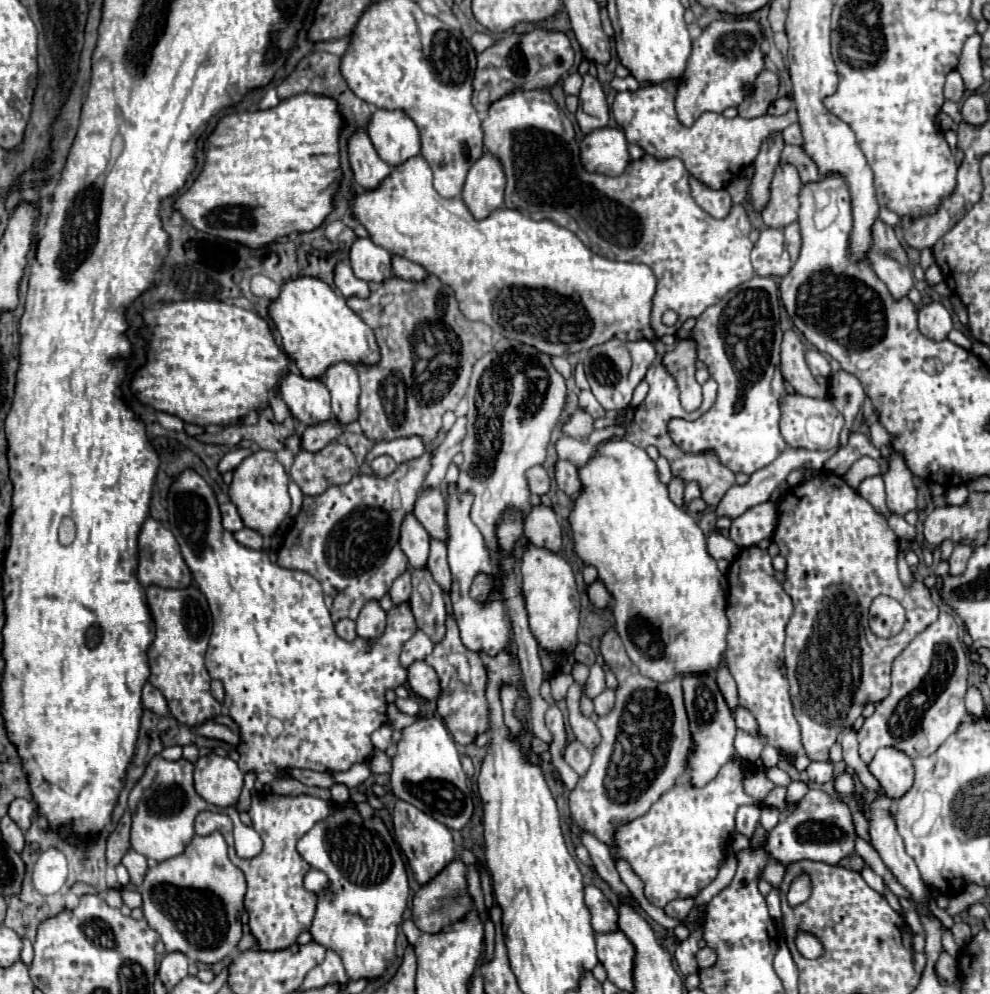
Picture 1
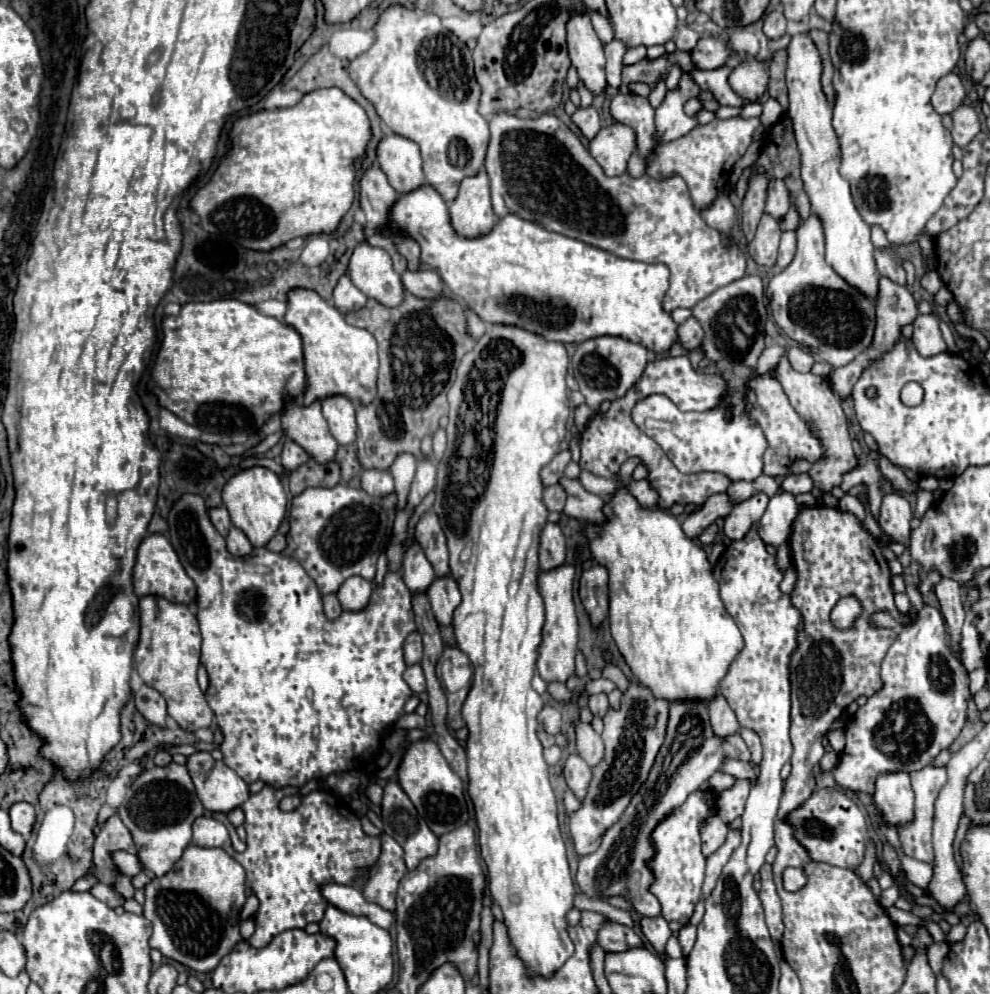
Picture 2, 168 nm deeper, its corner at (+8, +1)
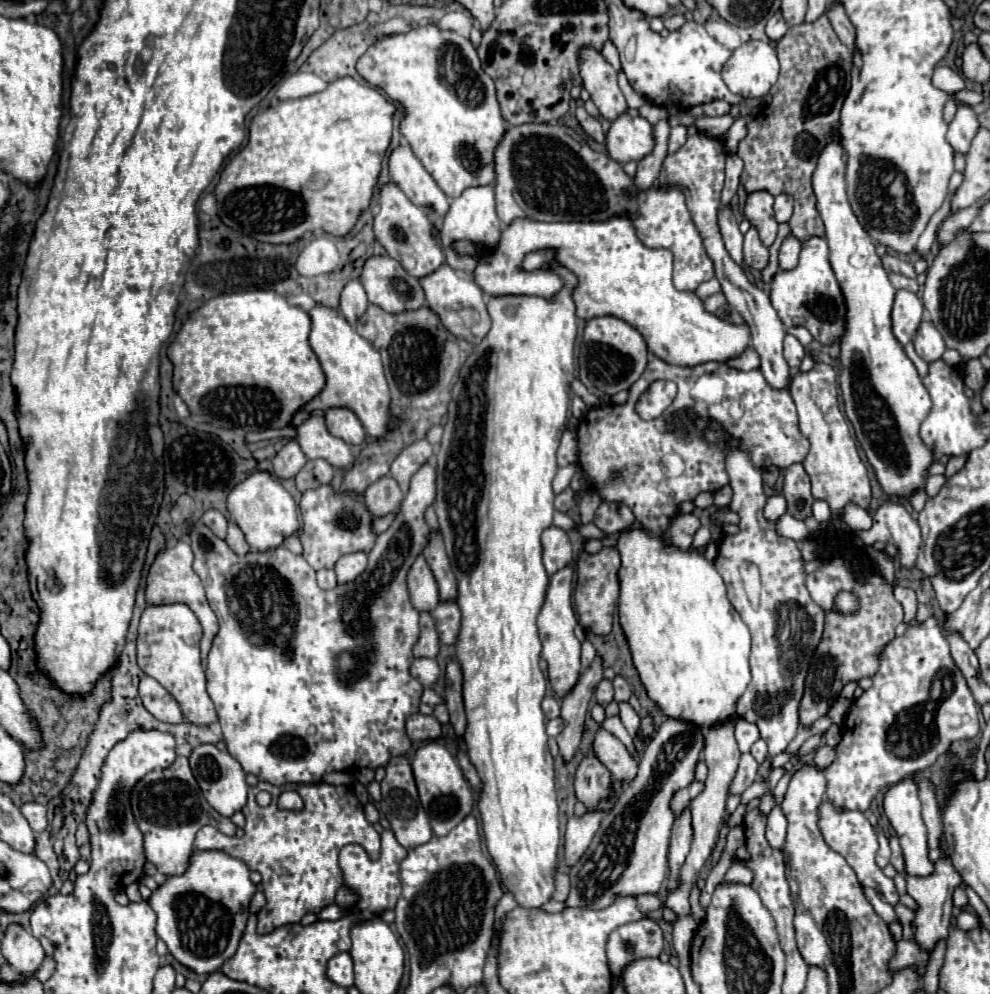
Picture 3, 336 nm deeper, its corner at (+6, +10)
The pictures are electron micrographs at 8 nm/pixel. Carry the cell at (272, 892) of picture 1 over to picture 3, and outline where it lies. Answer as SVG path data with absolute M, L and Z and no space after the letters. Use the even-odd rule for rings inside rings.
M259 782L257 786L249 788L249 800L245 804L245 834L241 838L235 836L225 836L221 832L217 832L213 826L203 826L197 832L195 838L195 848L197 850L221 850L227 852L233 858L243 860L251 870L257 870L263 880L263 894L267 898L267 904L259 910L259 924L257 924L257 932L259 934L269 934L279 926L285 924L295 924L299 922L307 912L321 912L321 908L335 904L335 894L337 890L343 886L343 874L337 862L337 854L345 844L361 844L371 860L379 858L379 848L381 848L381 838L377 834L377 830L367 822L365 814L363 814L363 806L357 800L357 796L353 794L353 790L349 786L333 786L333 784L285 784L283 788L273 786L269 782ZM259 790L267 790L271 794L271 804L267 808L261 808L255 802L255 794ZM285 790L295 790L299 792L299 796L305 802L305 810L301 812L289 812L289 810L279 810L277 808L277 798L281 792Z

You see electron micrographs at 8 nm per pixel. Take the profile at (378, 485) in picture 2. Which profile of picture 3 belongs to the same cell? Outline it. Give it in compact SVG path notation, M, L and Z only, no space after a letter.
M383 476L375 484L371 484L365 492L365 506L375 518L397 512L401 500L403 500L403 492L399 490L399 484L391 476Z

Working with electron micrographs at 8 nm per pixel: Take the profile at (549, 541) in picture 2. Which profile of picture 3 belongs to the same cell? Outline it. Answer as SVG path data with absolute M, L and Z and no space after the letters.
M547 528L543 532L543 564L549 576L553 576L557 570L565 568L571 562L573 548L569 542L569 536L561 528Z

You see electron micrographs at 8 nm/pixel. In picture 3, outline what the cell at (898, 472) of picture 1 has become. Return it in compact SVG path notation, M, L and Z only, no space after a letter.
M887 500L885 504L881 504L873 516L871 530L867 532L857 530L855 536L861 538L865 544L873 544L873 542L893 544L897 546L901 566L905 568L915 566L921 546L921 530L901 502Z

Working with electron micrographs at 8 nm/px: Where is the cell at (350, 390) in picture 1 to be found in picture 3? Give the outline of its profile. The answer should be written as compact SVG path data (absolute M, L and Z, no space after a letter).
M345 408L327 410L325 412L325 426L333 436L345 440L347 444L355 444L355 446L365 444L367 434L351 410L345 410Z

